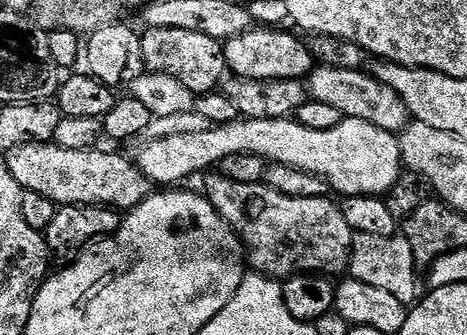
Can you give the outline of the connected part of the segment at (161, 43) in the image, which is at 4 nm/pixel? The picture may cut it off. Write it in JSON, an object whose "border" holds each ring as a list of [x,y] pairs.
{"border":[[[147,29],[141,35],[141,49],[148,72],[177,77],[185,89],[196,93],[214,92],[229,75],[223,43],[205,37],[205,33],[189,33],[189,29]]]}

